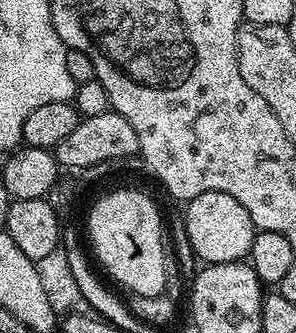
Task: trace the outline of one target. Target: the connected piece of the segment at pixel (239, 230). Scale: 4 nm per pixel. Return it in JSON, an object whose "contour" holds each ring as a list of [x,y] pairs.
{"contour":[[[209,191],[189,200],[186,207],[186,239],[203,260],[203,264],[237,263],[245,260],[252,249],[256,228],[248,209],[228,193]]]}

